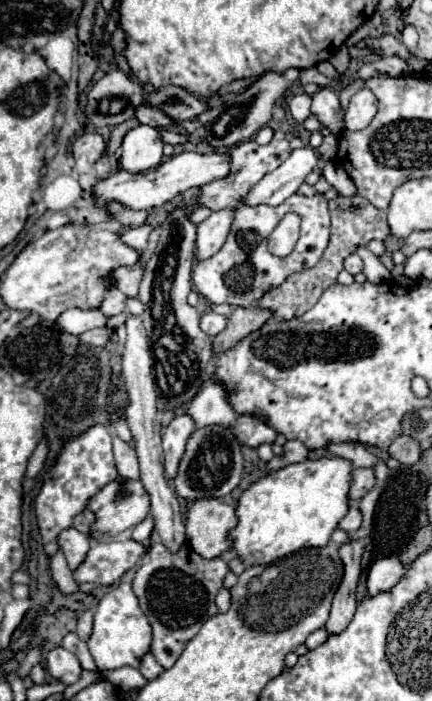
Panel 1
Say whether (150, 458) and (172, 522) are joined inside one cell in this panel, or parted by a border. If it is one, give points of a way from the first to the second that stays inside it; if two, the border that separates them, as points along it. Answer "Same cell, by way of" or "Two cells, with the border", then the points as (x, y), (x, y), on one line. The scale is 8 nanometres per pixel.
Same cell, by way of (165, 504)

